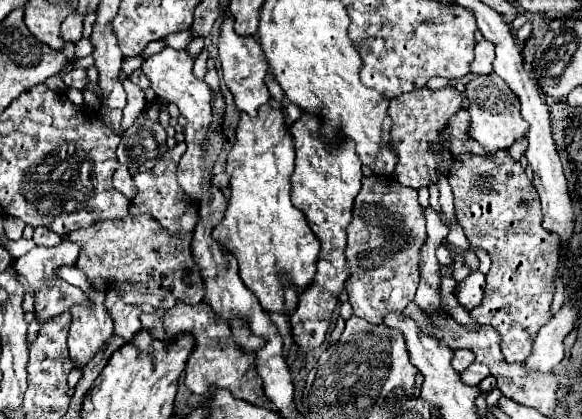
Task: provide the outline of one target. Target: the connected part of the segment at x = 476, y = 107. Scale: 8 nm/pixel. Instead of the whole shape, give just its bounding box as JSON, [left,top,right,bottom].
[466,73,528,153]

